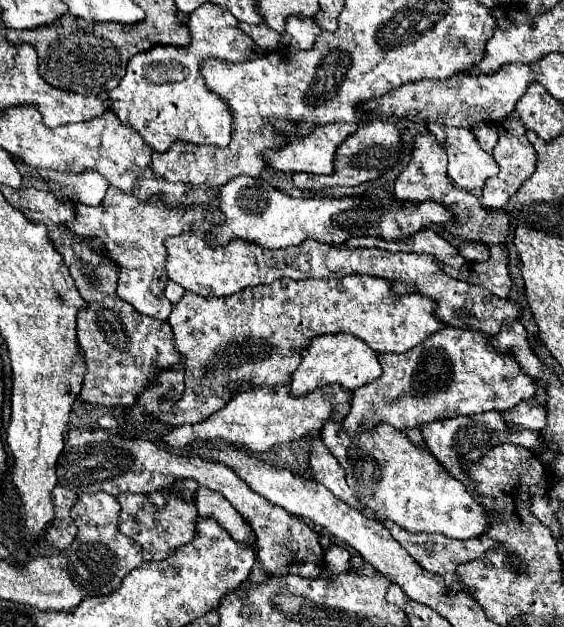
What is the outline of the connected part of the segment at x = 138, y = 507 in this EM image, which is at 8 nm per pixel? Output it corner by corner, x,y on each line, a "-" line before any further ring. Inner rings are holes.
120,494
118,502
122,506
120,512
120,532
124,532
126,536
134,538
136,542
140,542
142,546
142,554
146,560
164,560
168,558
168,554
172,554
176,548
192,542
194,538
194,526
196,526
196,504
192,502
182,502
182,498
178,498
176,494
168,496
168,504
166,508
156,508
152,502
148,502
148,498
144,494

